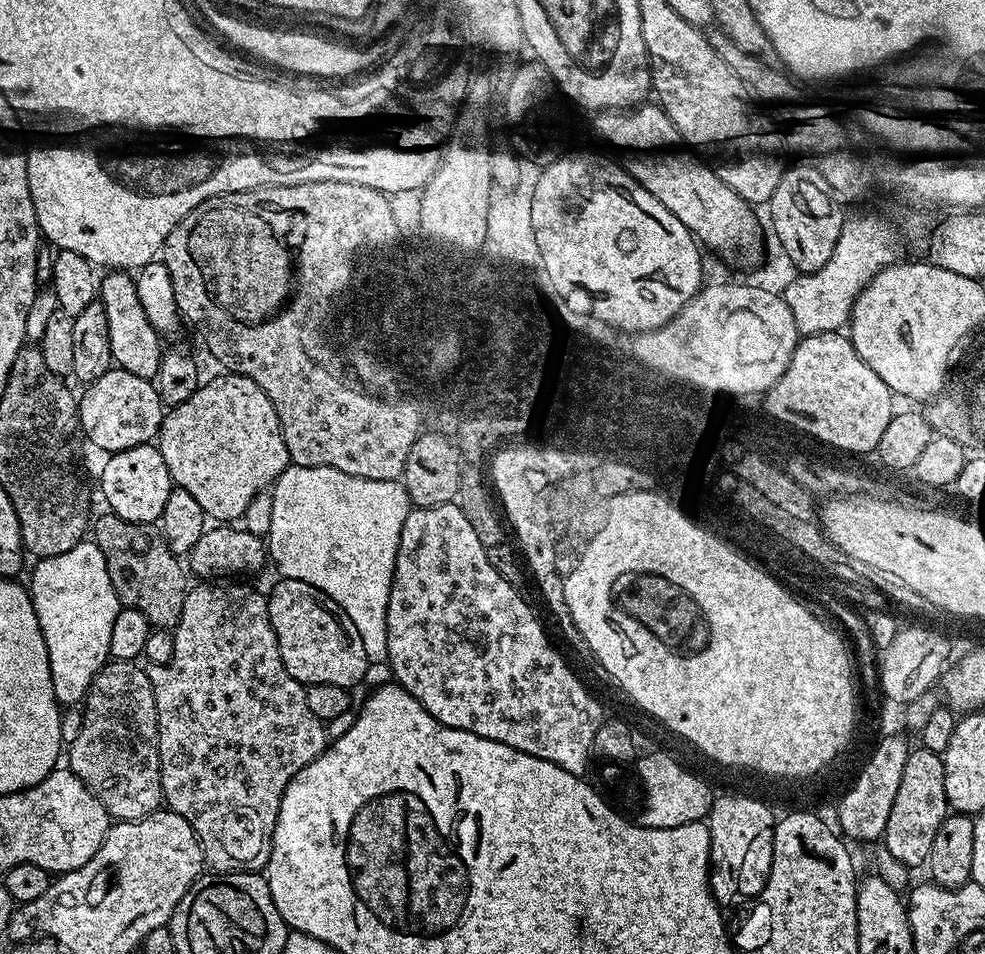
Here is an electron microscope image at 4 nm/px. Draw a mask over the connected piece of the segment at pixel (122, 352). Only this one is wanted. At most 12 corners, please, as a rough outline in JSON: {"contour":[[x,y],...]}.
{"contour":[[112,270],[98,284],[112,363],[155,381],[161,333],[135,279]]}

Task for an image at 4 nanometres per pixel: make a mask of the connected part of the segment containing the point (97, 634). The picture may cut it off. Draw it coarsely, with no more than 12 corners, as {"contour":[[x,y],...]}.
{"contour":[[95,541],[28,589],[55,698],[79,705],[122,605]]}

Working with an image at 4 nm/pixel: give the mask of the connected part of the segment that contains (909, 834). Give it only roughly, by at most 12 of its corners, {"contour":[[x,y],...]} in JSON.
{"contour":[[913,747],[882,842],[927,865],[949,814],[943,755]]}

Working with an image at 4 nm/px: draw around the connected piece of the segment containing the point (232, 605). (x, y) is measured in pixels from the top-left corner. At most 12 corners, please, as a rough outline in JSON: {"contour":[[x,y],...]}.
{"contour":[[196,582],[147,669],[163,803],[267,869],[326,747],[268,597]]}

